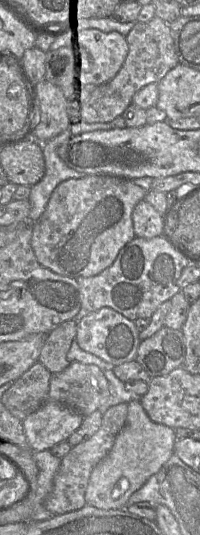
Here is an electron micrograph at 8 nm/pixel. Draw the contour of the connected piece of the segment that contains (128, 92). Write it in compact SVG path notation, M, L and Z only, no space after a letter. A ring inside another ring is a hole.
M156 16L147 22L135 22L125 37L129 50L122 68L110 81L94 86L91 101L83 105L83 120L110 122L122 116L140 89L151 83L158 84L179 63L169 24Z

